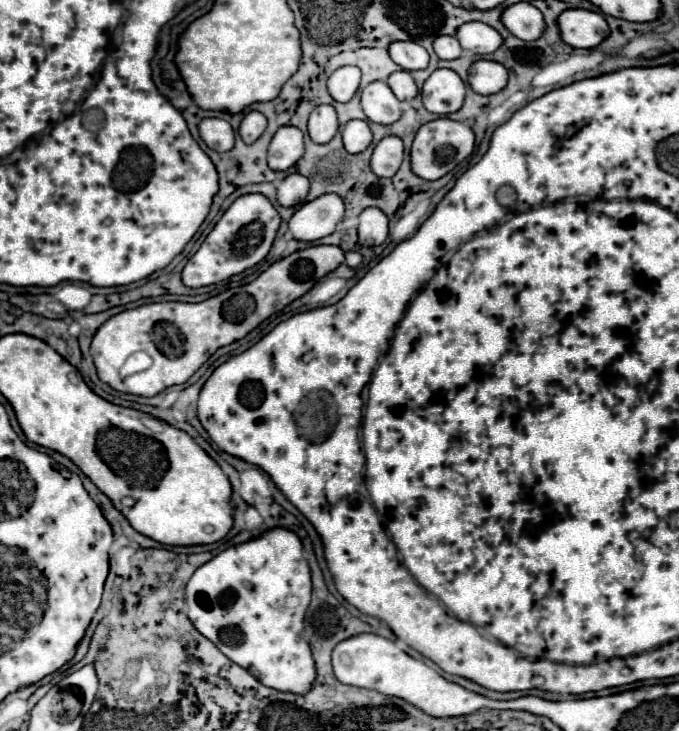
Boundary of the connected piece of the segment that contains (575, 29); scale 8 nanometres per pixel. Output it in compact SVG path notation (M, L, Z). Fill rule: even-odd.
M568 9L558 17L564 43L580 49L598 47L608 35L610 27L602 13L586 9Z

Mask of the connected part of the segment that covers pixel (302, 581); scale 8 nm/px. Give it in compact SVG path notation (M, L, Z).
M276 527L272 531L266 531L258 539L228 547L196 569L186 585L188 619L230 661L248 669L266 687L304 695L316 679L316 667L310 647L306 639L302 639L304 613L310 603L310 591L310 567L302 555L300 539L296 537L296 533Z

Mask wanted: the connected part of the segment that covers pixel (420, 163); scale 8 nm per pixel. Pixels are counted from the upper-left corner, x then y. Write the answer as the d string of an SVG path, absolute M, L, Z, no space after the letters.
M436 119L420 127L420 131L416 133L410 151L410 165L418 177L434 181L450 173L458 163L462 163L472 153L472 149L474 149L474 133L468 125L452 119Z

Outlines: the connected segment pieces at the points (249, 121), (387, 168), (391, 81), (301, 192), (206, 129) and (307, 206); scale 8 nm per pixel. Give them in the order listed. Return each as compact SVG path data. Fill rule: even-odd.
M250 111L244 119L242 119L242 125L240 125L240 137L244 143L254 143L262 133L264 133L264 127L268 125L268 121L264 119L264 115L260 115L258 111Z
M384 137L376 147L370 157L370 167L376 177L392 177L404 157L404 147L400 137Z
M396 71L388 77L388 85L400 101L412 101L418 95L418 87L408 71Z
M292 173L278 183L278 203L282 207L298 207L306 201L308 189L310 181L300 173Z
M216 117L204 119L198 125L198 131L204 143L214 151L230 151L234 147L234 131L230 123L224 119L216 119Z
M328 193L298 207L288 227L294 239L310 243L334 233L342 217L344 217L344 201L338 195Z

